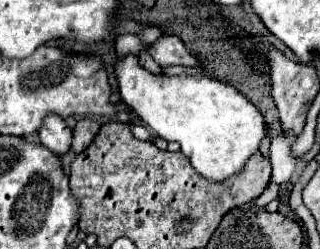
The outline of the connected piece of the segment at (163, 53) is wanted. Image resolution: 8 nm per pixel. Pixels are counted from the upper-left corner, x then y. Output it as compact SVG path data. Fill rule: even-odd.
M162 35L156 43L148 45L148 53L160 65L160 69L170 65L195 67L198 64L196 57L190 55L182 39L174 35Z

